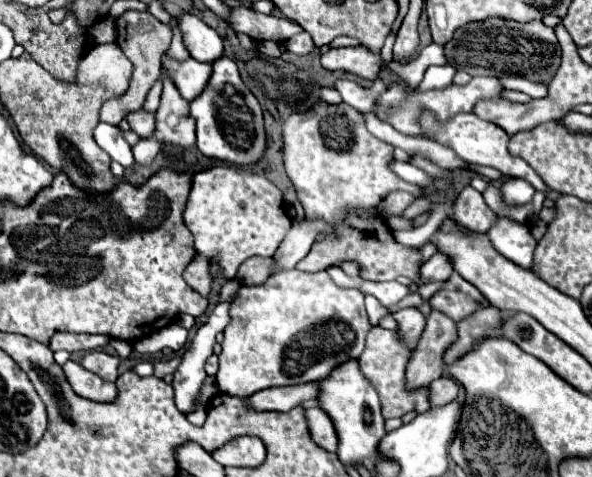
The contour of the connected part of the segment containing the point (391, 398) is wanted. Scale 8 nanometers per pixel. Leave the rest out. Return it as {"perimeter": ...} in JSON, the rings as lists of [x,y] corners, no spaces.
{"perimeter":[[[373,327],[371,333],[367,335],[367,345],[365,345],[365,351],[359,357],[359,365],[361,365],[361,371],[367,375],[367,379],[373,383],[373,387],[379,393],[385,419],[403,417],[409,411],[427,411],[429,409],[427,387],[417,389],[417,391],[405,389],[405,367],[407,367],[409,357],[411,357],[411,351],[403,345],[403,341],[397,337],[395,331]]]}

